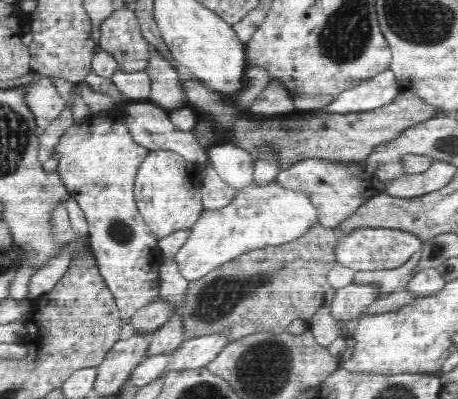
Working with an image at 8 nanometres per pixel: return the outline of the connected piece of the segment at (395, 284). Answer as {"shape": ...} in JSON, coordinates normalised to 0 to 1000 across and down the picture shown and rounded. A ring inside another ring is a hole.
{"shape":[[[908,632],[886,659],[865,674],[834,674],[834,679],[777,679],[773,707],[779,714],[821,714],[828,722],[828,744],[843,744],[856,734],[886,729],[886,714],[904,699],[904,674],[921,644]]]}

